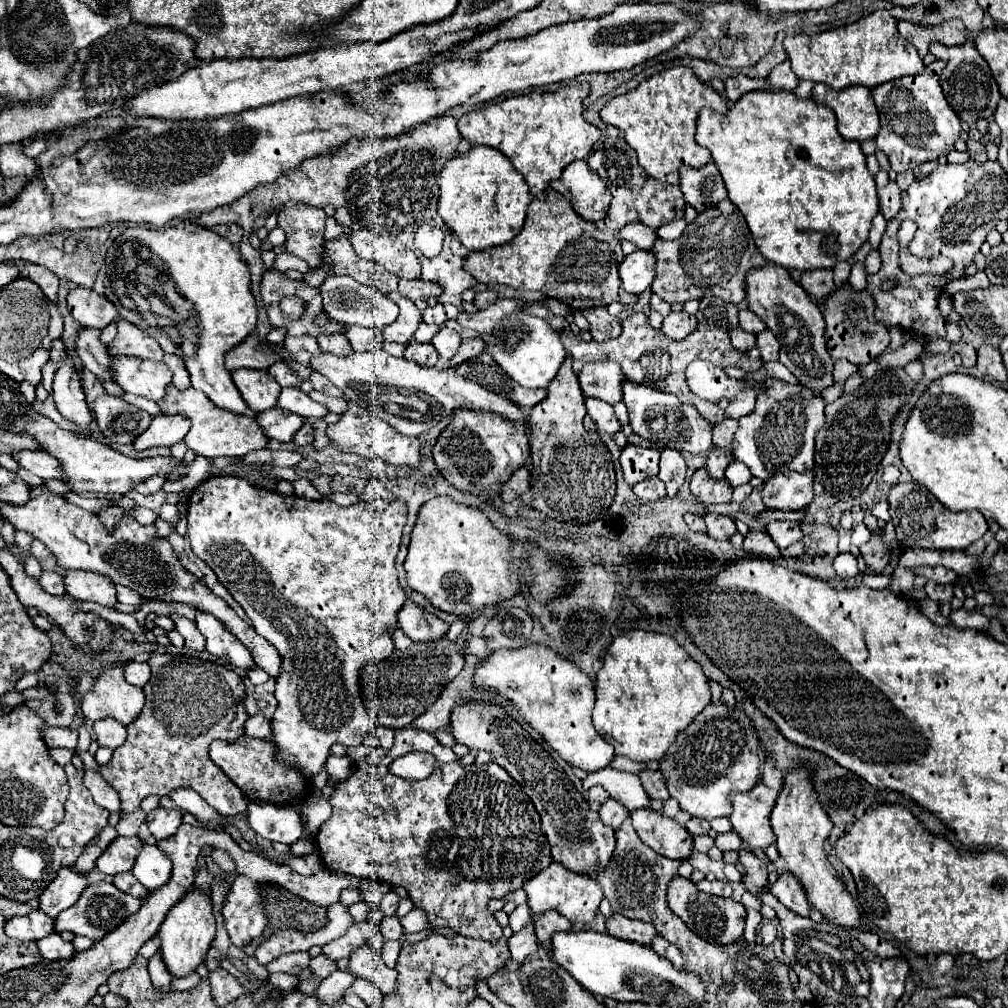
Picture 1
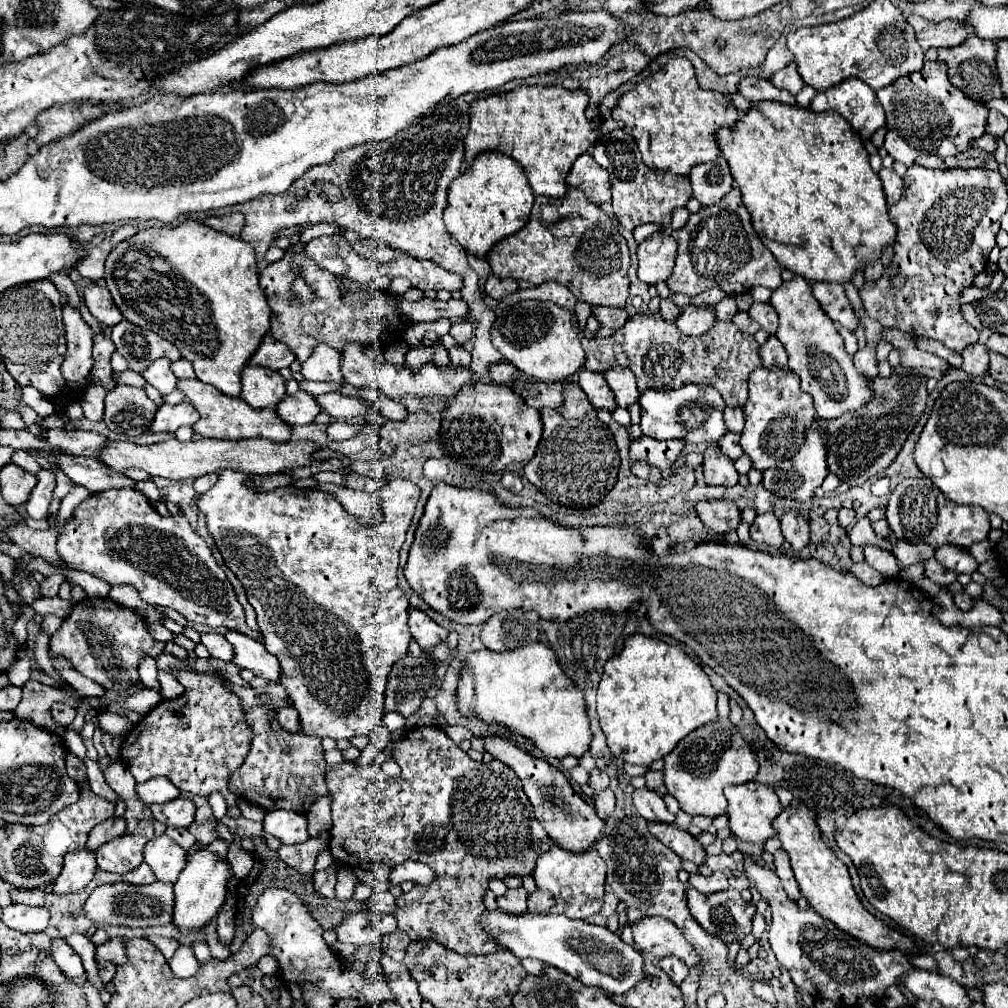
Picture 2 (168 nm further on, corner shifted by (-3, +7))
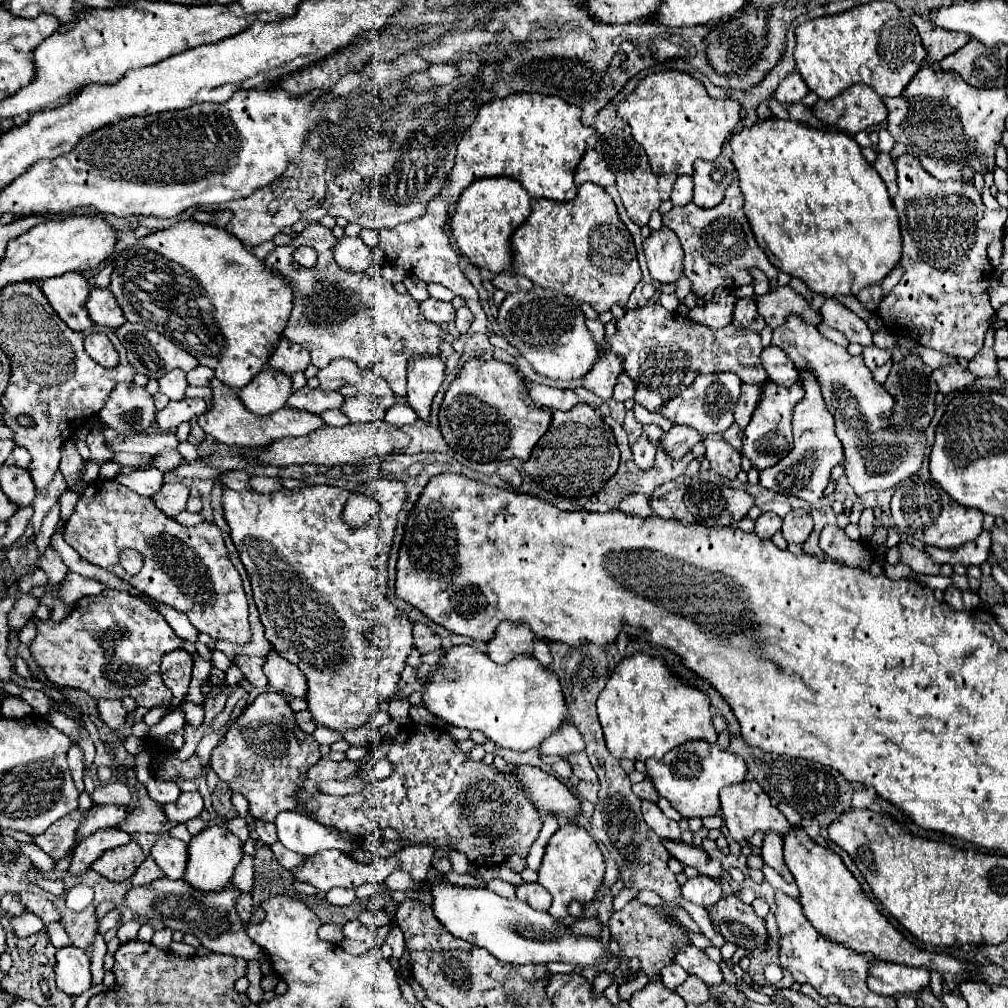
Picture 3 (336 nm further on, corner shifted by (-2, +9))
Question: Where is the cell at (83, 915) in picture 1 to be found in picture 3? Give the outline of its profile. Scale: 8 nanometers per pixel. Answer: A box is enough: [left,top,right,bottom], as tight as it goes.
[125,878,267,964]

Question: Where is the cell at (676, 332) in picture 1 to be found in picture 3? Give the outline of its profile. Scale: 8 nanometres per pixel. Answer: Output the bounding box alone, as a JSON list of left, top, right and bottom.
[689,290,735,330]

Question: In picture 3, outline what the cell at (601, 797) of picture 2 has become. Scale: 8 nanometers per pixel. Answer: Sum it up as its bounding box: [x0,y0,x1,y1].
[577,780,599,802]

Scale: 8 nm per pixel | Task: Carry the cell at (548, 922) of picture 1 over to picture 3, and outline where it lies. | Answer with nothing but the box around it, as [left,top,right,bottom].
[515,882,551,912]

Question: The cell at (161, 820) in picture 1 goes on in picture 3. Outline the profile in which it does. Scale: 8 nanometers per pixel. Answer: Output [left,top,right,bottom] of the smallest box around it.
[165,792,203,822]

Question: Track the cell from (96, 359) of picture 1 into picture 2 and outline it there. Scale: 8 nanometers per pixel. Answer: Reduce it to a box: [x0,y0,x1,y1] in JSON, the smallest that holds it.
[112,370,146,388]

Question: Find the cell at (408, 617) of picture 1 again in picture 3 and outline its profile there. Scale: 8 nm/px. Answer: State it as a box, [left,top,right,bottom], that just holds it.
[413,624,441,654]

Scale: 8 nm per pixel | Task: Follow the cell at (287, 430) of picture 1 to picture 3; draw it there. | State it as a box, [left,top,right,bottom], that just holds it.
[287,386,345,414]

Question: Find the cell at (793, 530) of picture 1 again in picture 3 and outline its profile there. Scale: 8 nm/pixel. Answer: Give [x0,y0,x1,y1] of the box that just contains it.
[783,510,813,544]

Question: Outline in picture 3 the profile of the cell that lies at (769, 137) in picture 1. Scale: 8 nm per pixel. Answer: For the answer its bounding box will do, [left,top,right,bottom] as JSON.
[729,118,901,296]

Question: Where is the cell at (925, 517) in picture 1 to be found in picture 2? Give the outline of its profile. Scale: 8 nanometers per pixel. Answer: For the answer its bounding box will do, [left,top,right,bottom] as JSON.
[886,476,990,548]

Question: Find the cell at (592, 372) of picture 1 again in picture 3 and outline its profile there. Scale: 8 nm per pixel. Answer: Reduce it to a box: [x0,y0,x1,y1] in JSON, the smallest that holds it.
[613,372,635,402]

